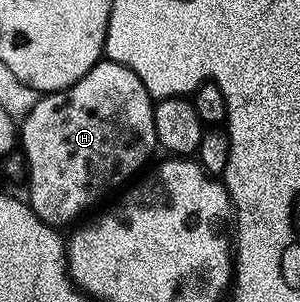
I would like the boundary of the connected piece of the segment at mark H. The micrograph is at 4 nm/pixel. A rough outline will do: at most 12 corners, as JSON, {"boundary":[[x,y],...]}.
{"boundary":[[96,63],[17,131],[45,225],[82,220],[157,151],[133,69]]}

